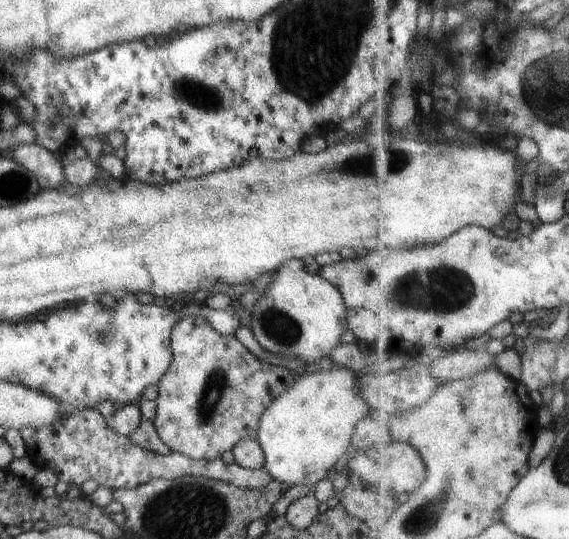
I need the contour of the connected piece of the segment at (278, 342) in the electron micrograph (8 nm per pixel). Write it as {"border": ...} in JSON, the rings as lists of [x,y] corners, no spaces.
{"border":[[[296,259],[286,261],[274,273],[274,279],[266,289],[266,295],[262,295],[262,299],[256,305],[248,307],[248,310],[252,315],[250,329],[254,339],[260,343],[260,347],[276,355],[298,357],[305,366],[320,361],[322,357],[332,355],[330,351],[334,351],[334,347],[339,350],[348,335],[345,303],[338,288],[328,283],[326,279],[322,279],[320,275],[308,273],[306,269],[302,271],[302,261]]]}

